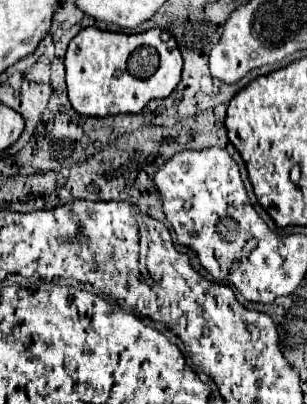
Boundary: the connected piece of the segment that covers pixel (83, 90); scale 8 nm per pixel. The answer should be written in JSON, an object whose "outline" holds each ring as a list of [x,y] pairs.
{"outline":[[[98,28],[80,30],[64,56],[68,100],[82,116],[114,116],[140,112],[154,98],[168,98],[180,82],[182,56],[174,36],[166,30],[142,34],[104,32]]]}

